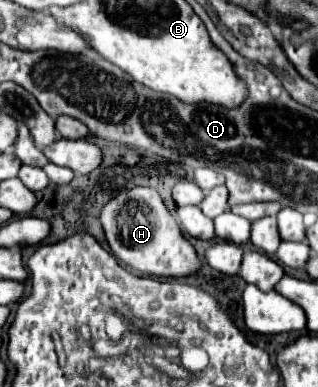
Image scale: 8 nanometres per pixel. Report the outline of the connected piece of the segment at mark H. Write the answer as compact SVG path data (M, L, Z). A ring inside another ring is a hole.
M137 186L115 196L101 208L101 224L113 254L141 274L183 278L199 268L193 246L183 238L177 220L169 214L155 188Z

